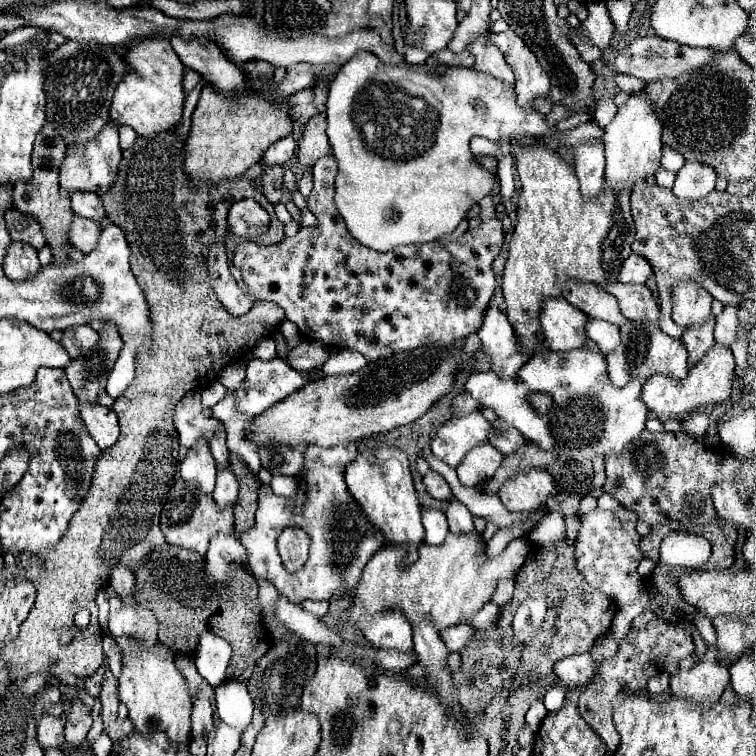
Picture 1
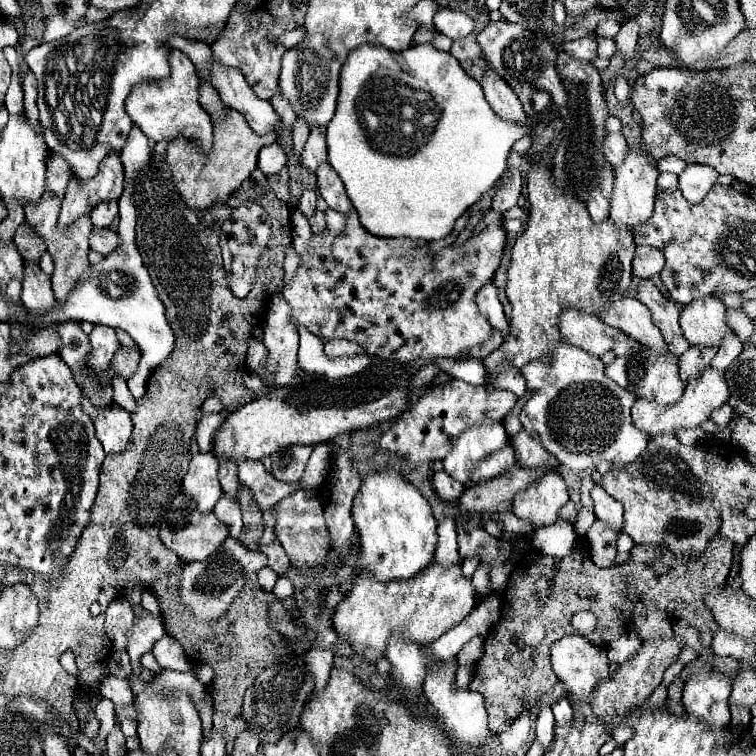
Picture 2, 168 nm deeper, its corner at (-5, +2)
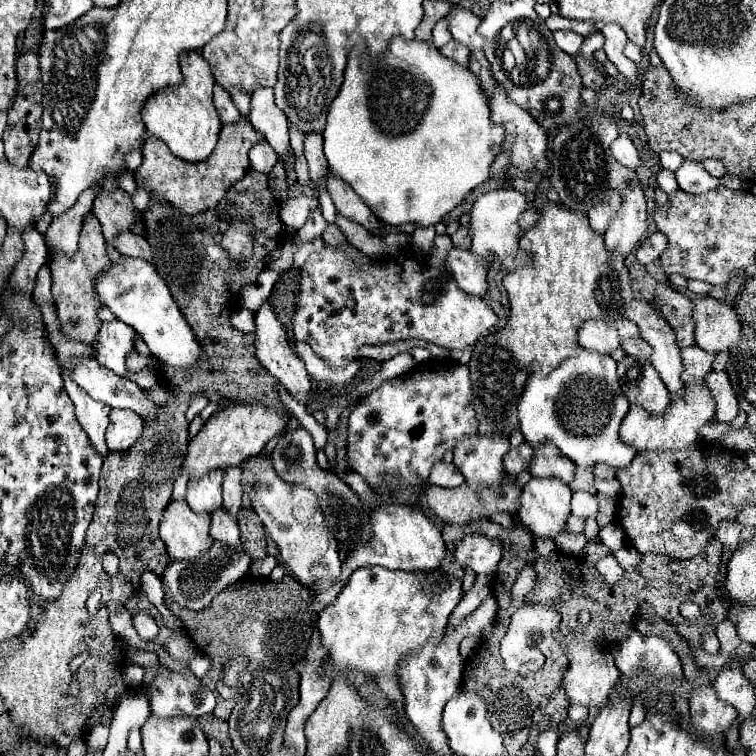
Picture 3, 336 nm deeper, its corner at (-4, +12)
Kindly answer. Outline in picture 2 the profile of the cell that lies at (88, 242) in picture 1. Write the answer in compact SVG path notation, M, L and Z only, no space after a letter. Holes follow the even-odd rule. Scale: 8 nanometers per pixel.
M95 228L91 234L91 248L103 256L109 256L113 250L117 250L119 238L117 232L109 228Z

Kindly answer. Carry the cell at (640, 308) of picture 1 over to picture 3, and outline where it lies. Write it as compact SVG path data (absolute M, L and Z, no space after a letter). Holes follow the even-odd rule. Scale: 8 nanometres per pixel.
M658 284L654 290L654 298L656 298L656 304L664 320L676 332L678 348L686 348L694 344L694 328L692 328L692 306L694 304L692 300L672 290L668 284Z

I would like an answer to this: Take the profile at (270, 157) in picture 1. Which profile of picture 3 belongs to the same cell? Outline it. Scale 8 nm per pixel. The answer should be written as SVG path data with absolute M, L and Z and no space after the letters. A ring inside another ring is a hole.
M260 140L252 150L250 150L250 166L258 172L264 172L268 174L274 164L278 162L278 156L276 152L272 150L272 146L266 142L266 140Z

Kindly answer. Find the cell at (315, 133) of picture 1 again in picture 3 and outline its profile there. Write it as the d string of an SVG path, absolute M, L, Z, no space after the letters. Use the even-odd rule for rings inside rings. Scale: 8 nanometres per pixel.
M312 132L312 134L306 136L306 140L304 140L304 156L308 160L312 182L318 182L318 180L326 178L328 164L326 164L326 156L322 152L322 134Z

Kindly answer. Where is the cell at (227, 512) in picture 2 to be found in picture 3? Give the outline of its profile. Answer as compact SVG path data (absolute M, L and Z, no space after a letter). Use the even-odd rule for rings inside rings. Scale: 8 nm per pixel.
M216 508L216 512L212 512L210 536L214 540L224 542L226 546L238 546L240 544L238 522L232 518L232 514L226 508Z

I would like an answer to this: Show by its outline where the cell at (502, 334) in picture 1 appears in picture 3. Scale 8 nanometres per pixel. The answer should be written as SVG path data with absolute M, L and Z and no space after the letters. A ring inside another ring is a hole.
M452 248L446 258L448 270L454 274L460 288L468 294L484 298L488 294L488 266L486 260L480 256L472 256L470 250Z

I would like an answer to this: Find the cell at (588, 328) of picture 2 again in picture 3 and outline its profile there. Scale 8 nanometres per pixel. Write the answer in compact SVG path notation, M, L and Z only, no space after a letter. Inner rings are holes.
M586 320L582 328L578 330L578 344L582 348L610 354L612 350L620 348L620 342L626 338L636 336L640 330L630 320L614 320L614 322L602 322L602 320Z

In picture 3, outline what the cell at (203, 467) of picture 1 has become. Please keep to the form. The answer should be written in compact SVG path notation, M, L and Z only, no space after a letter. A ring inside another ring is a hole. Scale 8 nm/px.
M212 470L188 482L186 502L194 512L212 512L222 506L222 470Z

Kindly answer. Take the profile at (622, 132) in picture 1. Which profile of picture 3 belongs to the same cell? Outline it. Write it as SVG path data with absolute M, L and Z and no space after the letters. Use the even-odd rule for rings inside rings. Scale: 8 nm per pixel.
M628 182L622 188L622 206L610 222L606 230L606 246L610 252L620 252L628 256L638 248L638 244L646 238L648 222L646 222L646 196L640 184Z

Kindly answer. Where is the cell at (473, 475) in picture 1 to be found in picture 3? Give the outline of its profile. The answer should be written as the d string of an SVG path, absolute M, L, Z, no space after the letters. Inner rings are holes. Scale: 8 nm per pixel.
M512 448L506 456L504 456L504 468L508 474L518 474L520 470L524 470L528 466L528 458L522 456L516 448Z

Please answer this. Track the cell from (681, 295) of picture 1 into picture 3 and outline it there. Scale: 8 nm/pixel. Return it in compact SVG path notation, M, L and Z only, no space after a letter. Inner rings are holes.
M712 296L694 300L694 340L696 346L716 354L740 342L740 320L732 306Z

